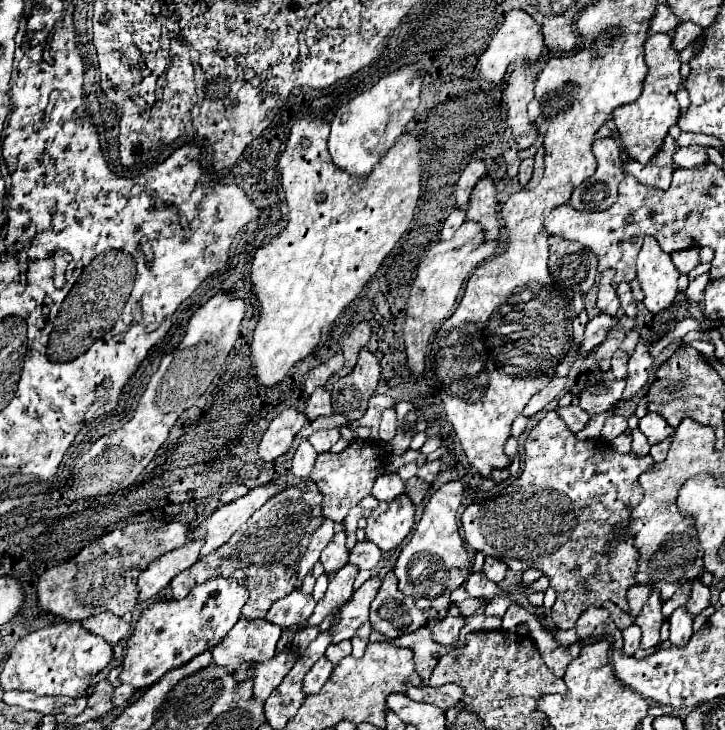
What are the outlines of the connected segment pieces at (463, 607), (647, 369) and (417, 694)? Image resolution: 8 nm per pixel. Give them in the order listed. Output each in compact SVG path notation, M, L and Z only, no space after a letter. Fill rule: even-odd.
M466 596L466 598L458 600L458 602L456 602L456 606L460 608L460 616L472 616L472 614L476 612L476 608L480 606L480 602L476 602L474 598Z
M640 344L634 354L630 356L628 362L628 376L626 376L626 388L622 394L622 400L630 400L634 394L638 394L650 380L650 372L652 372L652 356L648 354L648 348L644 348L644 344Z
M444 684L444 686L410 686L406 692L408 698L416 702L430 702L442 710L456 706L462 696L462 688L458 684Z

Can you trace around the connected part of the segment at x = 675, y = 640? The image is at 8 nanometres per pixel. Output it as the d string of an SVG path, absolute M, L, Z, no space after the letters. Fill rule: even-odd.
M678 608L674 610L674 614L668 618L670 622L670 642L672 646L684 646L688 644L690 636L692 636L692 616L686 612L686 608Z

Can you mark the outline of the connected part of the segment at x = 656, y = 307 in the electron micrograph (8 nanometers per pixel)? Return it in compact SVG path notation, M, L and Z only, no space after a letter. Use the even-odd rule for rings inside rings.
M646 236L638 254L638 274L636 274L642 292L644 306L656 314L668 308L678 292L678 270L660 244L654 238Z

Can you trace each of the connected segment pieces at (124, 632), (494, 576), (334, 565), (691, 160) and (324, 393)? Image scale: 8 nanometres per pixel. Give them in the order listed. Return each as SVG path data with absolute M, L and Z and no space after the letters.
M102 612L100 616L92 616L88 620L82 620L82 626L86 630L102 636L112 646L118 644L122 638L126 638L130 632L130 626L122 618L114 616L112 612Z
M486 556L482 572L486 574L486 578L488 578L488 580L492 580L492 582L496 582L496 584L498 584L498 582L506 576L506 570L508 570L508 566L506 566L502 560L496 560L496 558Z
M340 532L340 534L334 534L332 542L324 548L324 552L320 556L320 562L324 566L324 574L336 572L348 562L348 548L344 546L344 542L346 542L346 534Z
M688 146L688 148L678 148L678 152L674 154L674 164L682 166L682 168L694 168L694 166L702 166L708 162L708 156L704 152L702 146Z
M316 388L316 392L312 392L312 396L308 398L304 414L308 416L308 420L316 420L320 416L333 414L331 392L326 388Z

